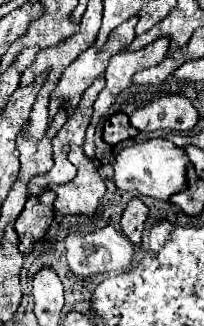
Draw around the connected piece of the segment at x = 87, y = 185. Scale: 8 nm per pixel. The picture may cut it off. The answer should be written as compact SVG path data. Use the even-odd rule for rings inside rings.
M72 145L68 151L68 161L78 169L78 175L64 183L64 185L52 185L50 189L56 191L54 207L56 211L68 215L68 213L82 213L82 215L94 215L106 185L96 173L96 167L92 161L84 155L82 147Z

